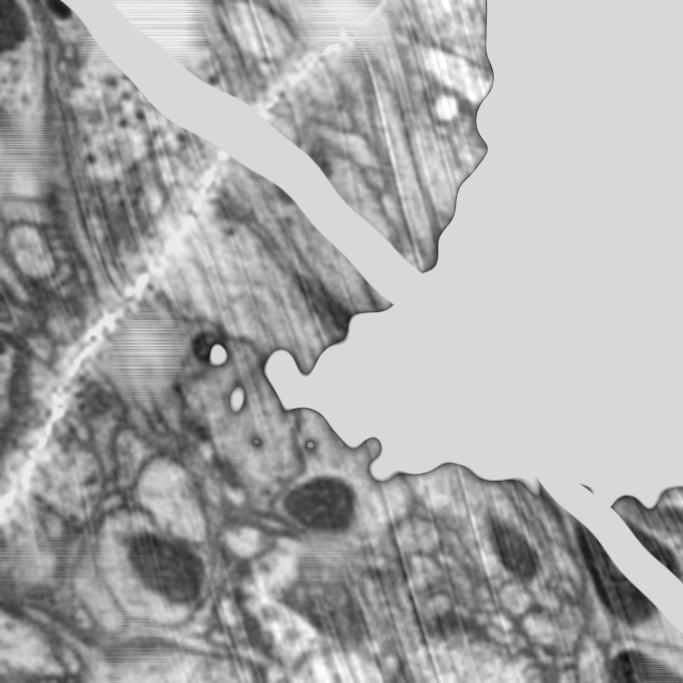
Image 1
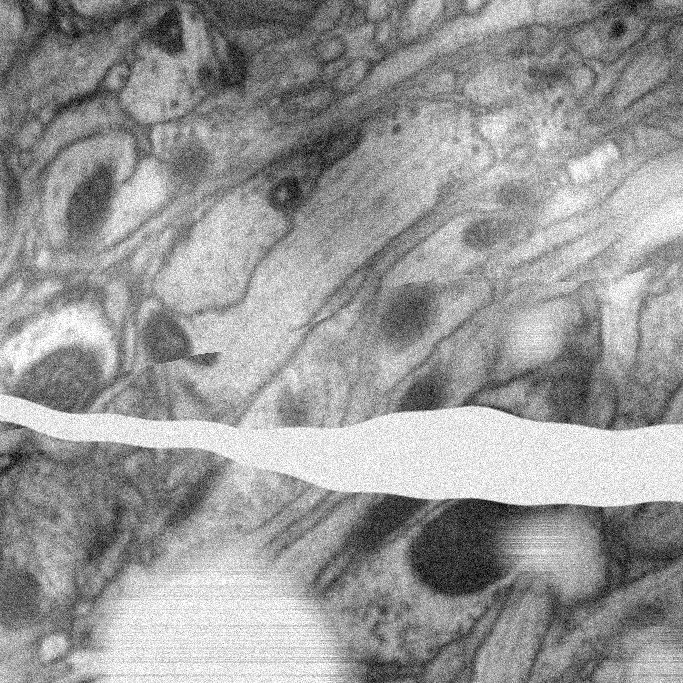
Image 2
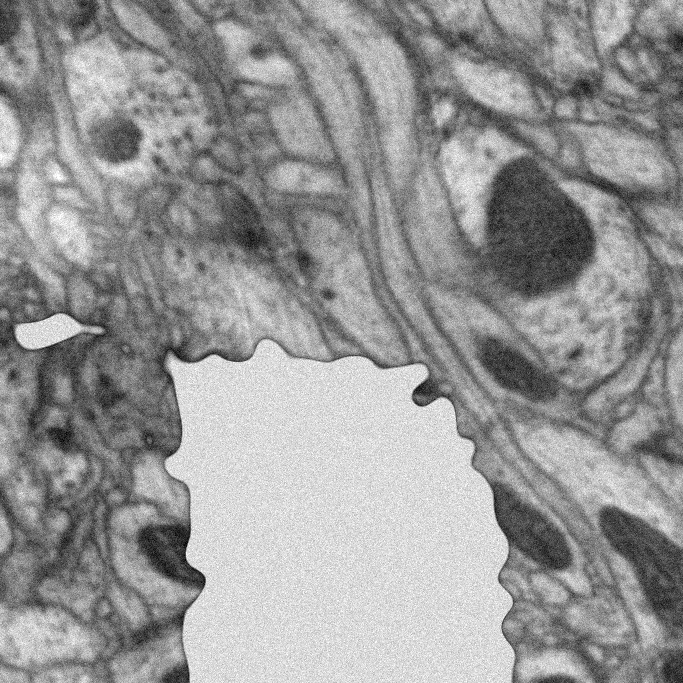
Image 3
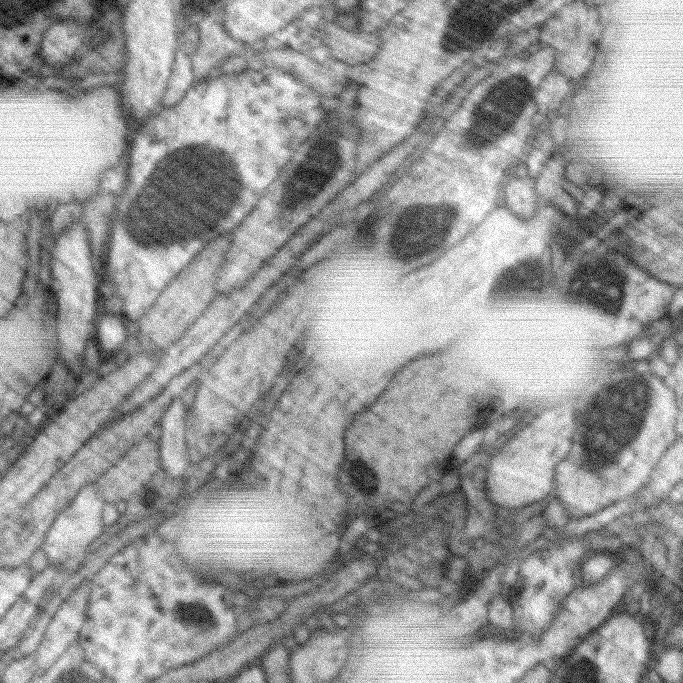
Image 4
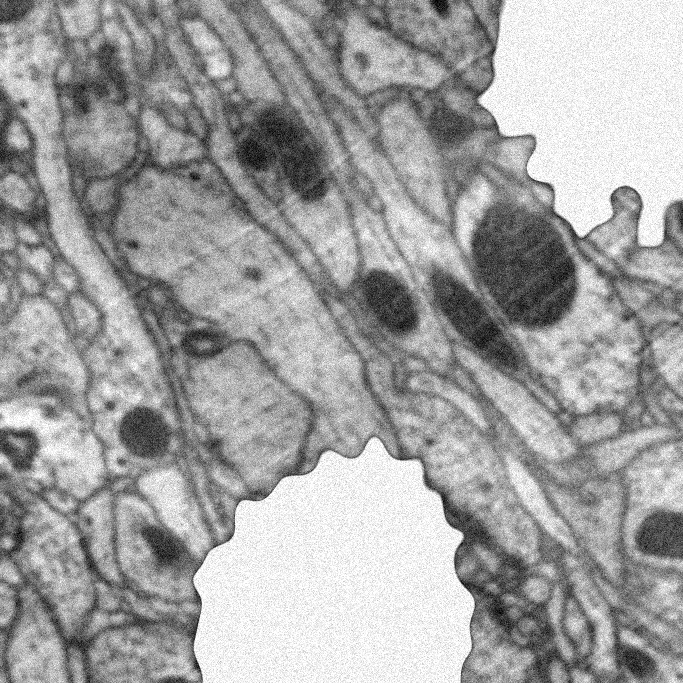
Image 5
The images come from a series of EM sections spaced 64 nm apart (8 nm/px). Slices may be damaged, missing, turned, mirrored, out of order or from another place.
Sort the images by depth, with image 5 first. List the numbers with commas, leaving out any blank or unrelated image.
5, 2, 1, 4, 3

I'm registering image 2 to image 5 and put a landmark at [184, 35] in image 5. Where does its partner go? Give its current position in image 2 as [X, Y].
[598, 139]

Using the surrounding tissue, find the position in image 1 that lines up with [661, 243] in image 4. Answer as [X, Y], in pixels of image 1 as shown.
[345, 669]

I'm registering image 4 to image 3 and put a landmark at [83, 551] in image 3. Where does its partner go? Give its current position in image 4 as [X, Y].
[623, 533]

